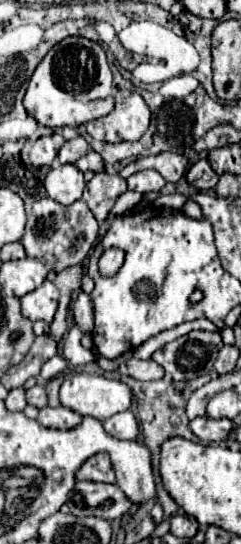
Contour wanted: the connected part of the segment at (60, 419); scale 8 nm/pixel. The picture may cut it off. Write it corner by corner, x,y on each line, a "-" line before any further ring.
44,406
44,408
40,408
40,414
36,420
46,428
66,430
66,428
74,428
82,420
82,416
72,412
70,408
64,408
64,406
58,406
58,408

